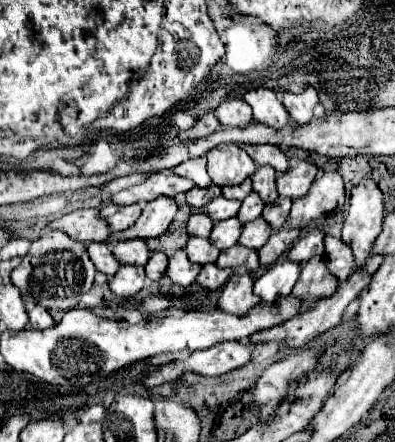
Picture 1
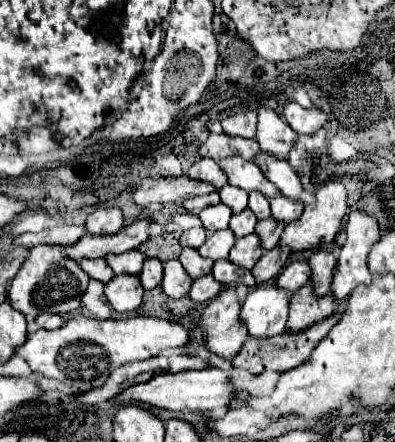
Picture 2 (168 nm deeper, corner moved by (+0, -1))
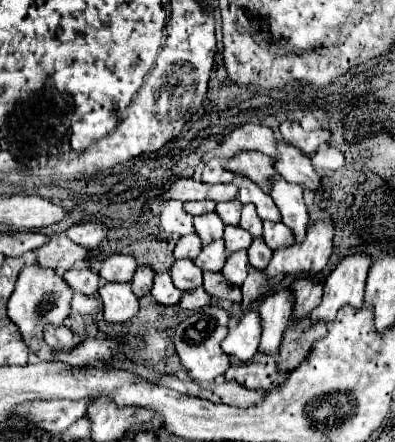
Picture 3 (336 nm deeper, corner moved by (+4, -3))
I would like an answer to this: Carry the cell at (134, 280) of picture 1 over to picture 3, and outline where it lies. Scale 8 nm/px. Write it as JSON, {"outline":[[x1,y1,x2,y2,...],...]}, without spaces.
{"outline":[[121,282,103,284,99,288,99,296,103,302,105,322,127,322,139,310,139,302,129,284,121,284]]}

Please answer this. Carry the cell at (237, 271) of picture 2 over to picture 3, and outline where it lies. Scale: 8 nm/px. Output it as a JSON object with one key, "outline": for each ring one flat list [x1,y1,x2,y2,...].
{"outline":[[203,272,203,288,209,296,213,298,219,298,219,300,229,300,233,304,239,304,241,302,241,290,231,286,223,274,207,274]]}

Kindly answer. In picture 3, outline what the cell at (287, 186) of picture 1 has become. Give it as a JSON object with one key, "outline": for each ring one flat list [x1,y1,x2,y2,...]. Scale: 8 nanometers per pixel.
{"outline":[[263,222,263,240,271,250,277,250,281,246,291,246,291,230,283,226,283,222]]}

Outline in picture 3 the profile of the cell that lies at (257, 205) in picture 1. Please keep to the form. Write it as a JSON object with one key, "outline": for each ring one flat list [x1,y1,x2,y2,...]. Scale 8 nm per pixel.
{"outline":[[227,226,223,240,225,240,225,250,229,254,233,254,233,252,239,252,239,250,247,250,251,246,253,238,241,226]]}

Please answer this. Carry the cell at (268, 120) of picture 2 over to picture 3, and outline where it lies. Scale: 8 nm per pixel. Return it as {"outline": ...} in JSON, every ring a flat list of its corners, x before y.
{"outline":[[279,142,279,154,281,158,275,160,275,170,281,178,311,192,317,192,321,188,321,178,313,170,311,158,303,158,299,150,293,150,293,146,287,146,285,142]]}

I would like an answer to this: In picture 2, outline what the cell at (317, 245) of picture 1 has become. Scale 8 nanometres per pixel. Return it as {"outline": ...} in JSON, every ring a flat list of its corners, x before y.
{"outline":[[293,260,277,276,277,284,283,284,283,288,287,288,289,292,295,292,309,278,311,278,311,266,309,266,309,262,307,260]]}

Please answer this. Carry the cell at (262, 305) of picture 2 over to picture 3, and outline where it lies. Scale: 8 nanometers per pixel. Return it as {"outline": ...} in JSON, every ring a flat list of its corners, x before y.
{"outline":[[249,310,229,330,227,338,221,342,221,348,229,358,245,364,255,356,257,346,259,346,259,312]]}

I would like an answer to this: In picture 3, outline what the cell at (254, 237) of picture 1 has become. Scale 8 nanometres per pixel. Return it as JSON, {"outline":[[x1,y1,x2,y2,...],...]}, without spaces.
{"outline":[[241,250,241,252,235,252,235,254,229,254,221,274,227,278,229,284,233,286,241,286,247,278,247,272,249,272,249,262,247,262,247,252]]}

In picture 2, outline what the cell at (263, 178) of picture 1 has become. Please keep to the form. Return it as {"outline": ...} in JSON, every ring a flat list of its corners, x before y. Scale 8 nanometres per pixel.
{"outline":[[251,192,251,194,249,194,249,208,255,212,255,216,257,216,259,220,271,216,269,200,267,200,267,196,263,196,261,192]]}

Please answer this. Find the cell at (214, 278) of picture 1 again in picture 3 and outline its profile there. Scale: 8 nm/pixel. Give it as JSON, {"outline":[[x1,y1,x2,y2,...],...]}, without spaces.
{"outline":[[195,288,195,290,187,292,187,294,183,294,181,302,179,302,179,306,183,310,201,310,207,304,211,304,211,296,203,288]]}

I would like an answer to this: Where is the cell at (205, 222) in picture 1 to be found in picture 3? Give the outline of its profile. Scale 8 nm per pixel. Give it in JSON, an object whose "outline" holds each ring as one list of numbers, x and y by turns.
{"outline":[[187,234,187,236,183,236,183,238,177,242,177,246,175,246,175,258,177,258,177,260,181,260,181,258,195,260,195,258,199,256,201,248,203,248,203,244,201,244,199,236,197,236,197,234]]}

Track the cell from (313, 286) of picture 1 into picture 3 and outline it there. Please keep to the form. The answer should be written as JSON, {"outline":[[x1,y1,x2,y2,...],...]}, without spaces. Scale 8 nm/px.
{"outline":[[303,320,299,324,289,322,287,334,283,336,283,346,279,348,277,360,277,370,279,372,291,372,295,370,311,352,311,346,321,340,327,334,327,324,317,322,311,326,311,322]]}

